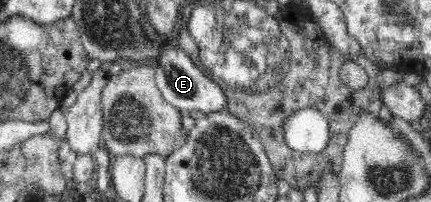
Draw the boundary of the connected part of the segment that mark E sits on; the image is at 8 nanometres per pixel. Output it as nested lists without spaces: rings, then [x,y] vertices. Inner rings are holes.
[[[170,41],[163,46],[156,65],[154,65],[156,83],[165,100],[179,109],[180,112],[198,111],[217,113],[226,106],[224,86],[209,76],[205,76],[183,50],[175,47]]]

